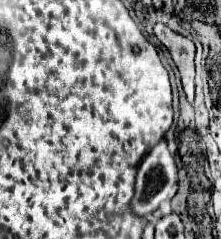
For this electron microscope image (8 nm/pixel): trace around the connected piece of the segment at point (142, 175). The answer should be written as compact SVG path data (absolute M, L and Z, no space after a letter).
M160 141L140 163L136 175L136 191L130 201L130 209L138 217L146 217L158 209L162 201L170 201L178 189L178 173L174 157Z

